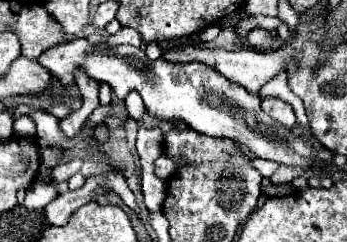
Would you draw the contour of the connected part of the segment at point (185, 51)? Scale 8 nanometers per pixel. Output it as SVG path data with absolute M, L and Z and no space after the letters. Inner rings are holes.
M184 45L184 47L174 47L170 51L166 51L162 57L166 61L198 61L204 65L214 67L218 73L222 73L224 77L228 77L230 81L240 83L242 87L246 87L250 93L256 93L260 85L268 83L270 79L274 79L278 73L286 71L290 61L294 59L296 51L290 45L284 45L278 51L272 53L258 53L258 51L248 51L248 49L238 49L238 51L226 51L226 49L200 49L194 45Z

